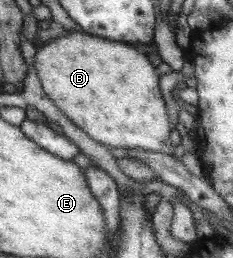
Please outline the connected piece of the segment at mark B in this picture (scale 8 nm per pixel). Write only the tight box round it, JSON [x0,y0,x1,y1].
[31,30,173,155]

